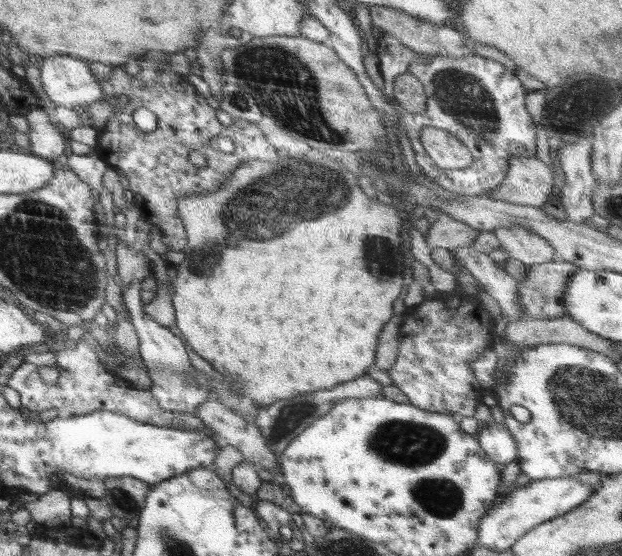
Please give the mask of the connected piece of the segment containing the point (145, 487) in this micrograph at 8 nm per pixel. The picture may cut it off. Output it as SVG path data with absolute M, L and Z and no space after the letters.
M107 477L104 489L104 498L112 515L126 523L133 517L139 517L151 485L135 477Z

